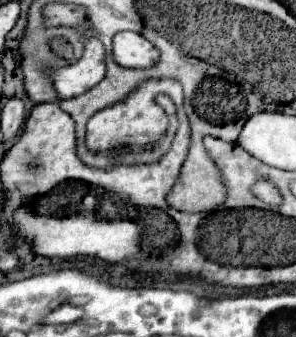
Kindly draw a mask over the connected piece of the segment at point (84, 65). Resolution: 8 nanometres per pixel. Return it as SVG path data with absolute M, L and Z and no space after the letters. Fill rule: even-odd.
M87 32L87 36L89 36L89 40L85 46L85 54L81 56L79 62L75 62L73 66L57 68L57 72L61 72L57 76L55 76L55 70L51 70L55 88L61 98L79 96L87 90L91 90L105 74L103 46L93 32Z

